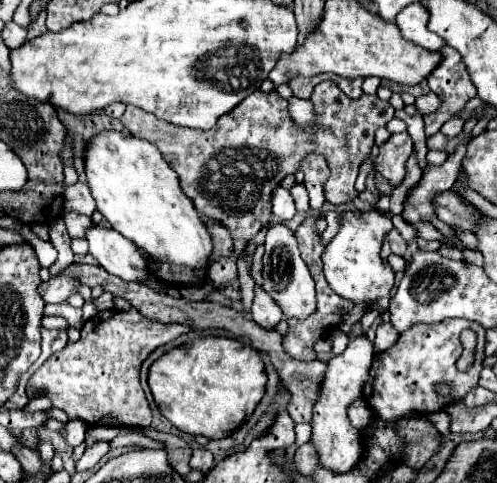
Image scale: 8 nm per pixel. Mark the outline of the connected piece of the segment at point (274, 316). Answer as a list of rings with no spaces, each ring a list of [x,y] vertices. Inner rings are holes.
[[[256,287],[256,297],[252,303],[252,319],[268,331],[276,329],[276,325],[282,321],[282,311],[278,311],[278,305],[260,287]]]

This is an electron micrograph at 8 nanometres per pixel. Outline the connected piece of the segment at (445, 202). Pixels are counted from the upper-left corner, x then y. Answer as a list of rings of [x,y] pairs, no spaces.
[[[442,191],[434,197],[434,211],[440,221],[466,231],[474,231],[476,219],[472,217],[468,205],[464,205],[458,195],[452,195],[452,191]]]

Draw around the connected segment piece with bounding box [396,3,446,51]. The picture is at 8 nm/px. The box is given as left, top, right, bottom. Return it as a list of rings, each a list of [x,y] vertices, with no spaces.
[[[414,3],[412,7],[406,7],[406,11],[400,11],[400,15],[396,17],[396,25],[400,27],[404,39],[414,41],[428,51],[440,51],[446,45],[446,41],[436,33],[428,31],[428,19],[428,9],[420,3]]]

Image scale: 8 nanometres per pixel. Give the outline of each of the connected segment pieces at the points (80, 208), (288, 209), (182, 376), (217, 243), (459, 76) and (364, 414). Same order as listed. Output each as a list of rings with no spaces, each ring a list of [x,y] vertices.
[[[80,181],[76,185],[66,187],[62,215],[68,211],[78,211],[82,215],[92,215],[96,211],[96,203],[94,203],[90,189],[80,189]]]
[[[278,187],[278,191],[274,193],[274,199],[272,199],[272,213],[282,219],[282,221],[290,221],[294,215],[296,215],[296,207],[294,207],[294,201],[292,201],[292,195]]]
[[[206,337],[206,341],[192,341],[164,353],[152,363],[148,373],[148,385],[160,413],[182,433],[204,435],[208,439],[222,439],[234,433],[256,409],[266,393],[266,369],[260,353],[236,339],[228,337]]]
[[[208,221],[206,223],[212,241],[214,241],[214,253],[212,253],[212,261],[216,261],[218,257],[228,257],[232,253],[232,239],[230,239],[230,231],[226,231],[226,227],[222,227],[216,221]]]
[[[444,47],[442,51],[442,63],[434,69],[427,77],[427,83],[430,90],[442,99],[442,105],[436,113],[424,117],[424,129],[426,137],[432,137],[440,131],[440,127],[458,117],[464,105],[476,97],[476,87],[468,75],[468,69],[452,47]]]
[[[363,398],[356,399],[356,401],[348,407],[347,413],[350,422],[358,430],[367,427],[372,415],[371,409],[367,406]]]

